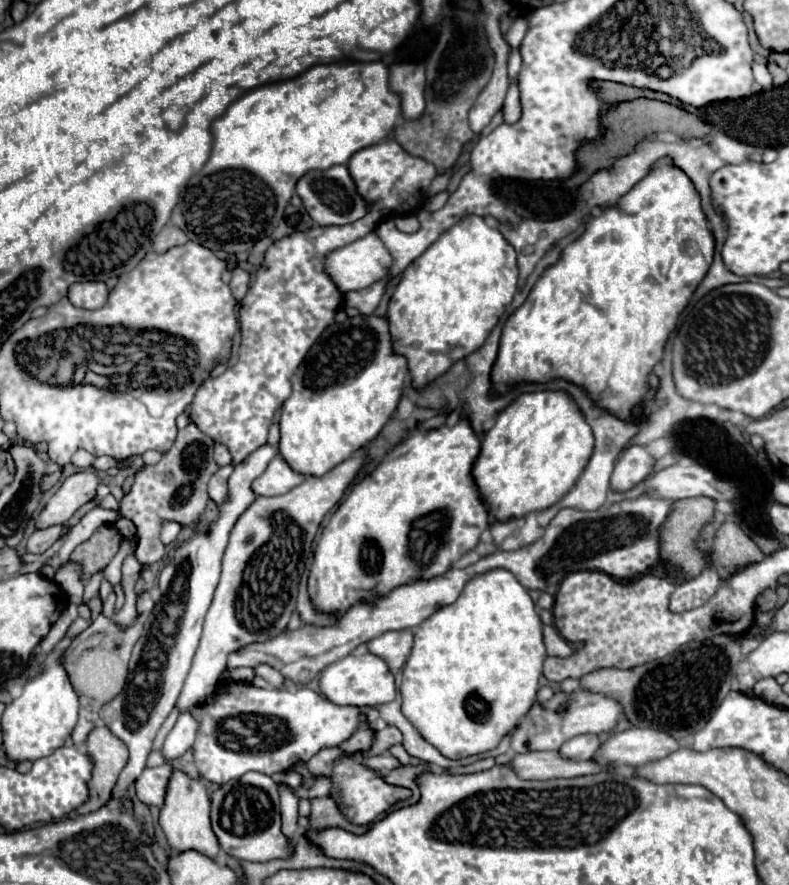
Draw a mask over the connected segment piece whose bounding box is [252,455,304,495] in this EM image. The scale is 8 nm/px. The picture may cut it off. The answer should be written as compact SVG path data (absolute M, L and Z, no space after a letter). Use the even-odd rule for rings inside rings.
M276 455L268 469L258 477L254 479L252 483L252 491L256 491L256 495L282 495L282 493L288 493L292 487L300 485L304 481L304 475L292 471L288 467L288 463Z

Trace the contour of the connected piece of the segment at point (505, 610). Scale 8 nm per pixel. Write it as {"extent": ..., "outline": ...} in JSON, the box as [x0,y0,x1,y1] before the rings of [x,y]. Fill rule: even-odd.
{"extent":[400,569,546,759],"outline":[[[494,569],[494,571],[488,571],[488,573],[482,573],[478,577],[474,577],[472,581],[466,583],[464,591],[460,593],[460,597],[456,599],[456,603],[448,605],[448,607],[442,607],[438,613],[434,613],[432,617],[428,617],[414,633],[414,647],[412,647],[412,653],[404,665],[404,675],[402,675],[402,685],[400,685],[400,693],[402,693],[402,713],[404,717],[418,729],[418,733],[430,743],[434,745],[444,757],[448,759],[464,759],[464,757],[470,757],[470,755],[480,755],[480,753],[486,753],[490,749],[494,749],[502,737],[506,733],[510,733],[518,719],[522,719],[530,707],[536,703],[536,693],[538,693],[538,681],[540,681],[540,675],[542,675],[542,665],[544,665],[544,659],[546,659],[546,649],[544,649],[543,633],[542,633],[542,621],[538,613],[536,613],[536,607],[534,607],[534,601],[532,597],[528,595],[528,591],[518,583],[518,579],[506,571],[506,569]]]}

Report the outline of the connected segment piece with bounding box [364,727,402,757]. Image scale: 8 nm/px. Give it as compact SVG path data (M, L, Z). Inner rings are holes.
M384 727L384 729L376 731L376 735L372 739L372 745L370 745L368 751L364 751L364 755L366 757L370 757L370 755L382 755L382 753L386 753L390 747L394 747L398 743L402 743L400 729L396 729L396 727Z

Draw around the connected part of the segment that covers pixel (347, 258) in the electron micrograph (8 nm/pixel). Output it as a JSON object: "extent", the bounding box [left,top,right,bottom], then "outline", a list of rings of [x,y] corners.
{"extent":[326,231,392,293],"outline":[[[374,231],[342,249],[332,251],[326,259],[326,273],[332,277],[332,281],[338,285],[342,293],[362,291],[372,283],[382,281],[384,277],[390,275],[390,267],[392,267],[392,255],[388,255],[388,249],[384,247],[384,243],[380,243],[380,237]]]}

